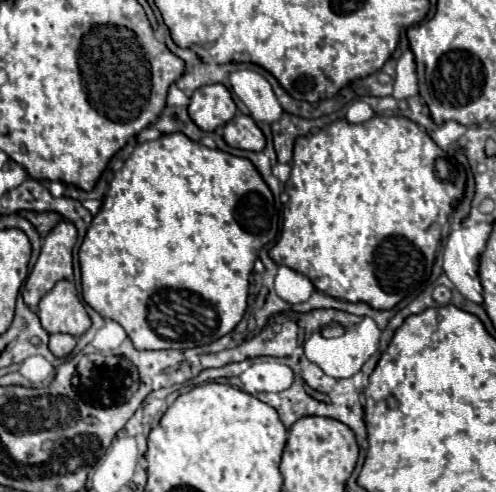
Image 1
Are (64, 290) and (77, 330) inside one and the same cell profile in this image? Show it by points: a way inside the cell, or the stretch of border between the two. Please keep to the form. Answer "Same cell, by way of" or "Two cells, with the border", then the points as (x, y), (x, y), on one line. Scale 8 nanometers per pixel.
Same cell, by way of (74, 327)

